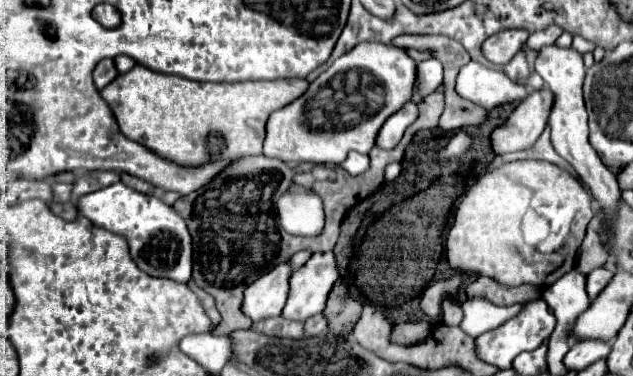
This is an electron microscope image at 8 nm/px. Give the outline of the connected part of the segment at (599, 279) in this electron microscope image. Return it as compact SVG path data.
M603 267L591 271L591 273L587 275L587 293L589 293L589 297L595 299L595 297L607 287L607 283L611 281L611 277L613 277L613 271L603 269Z

